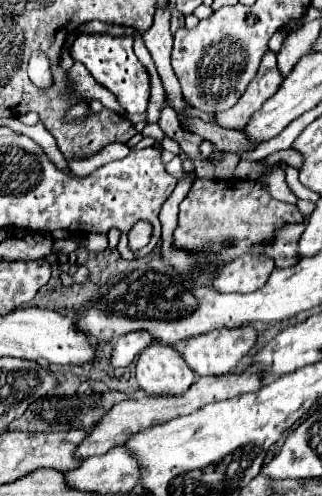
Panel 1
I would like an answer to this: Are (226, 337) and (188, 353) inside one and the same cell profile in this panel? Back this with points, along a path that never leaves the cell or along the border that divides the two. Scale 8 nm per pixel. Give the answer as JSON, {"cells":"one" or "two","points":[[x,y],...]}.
{"cells":"one","points":[[212,344]]}

